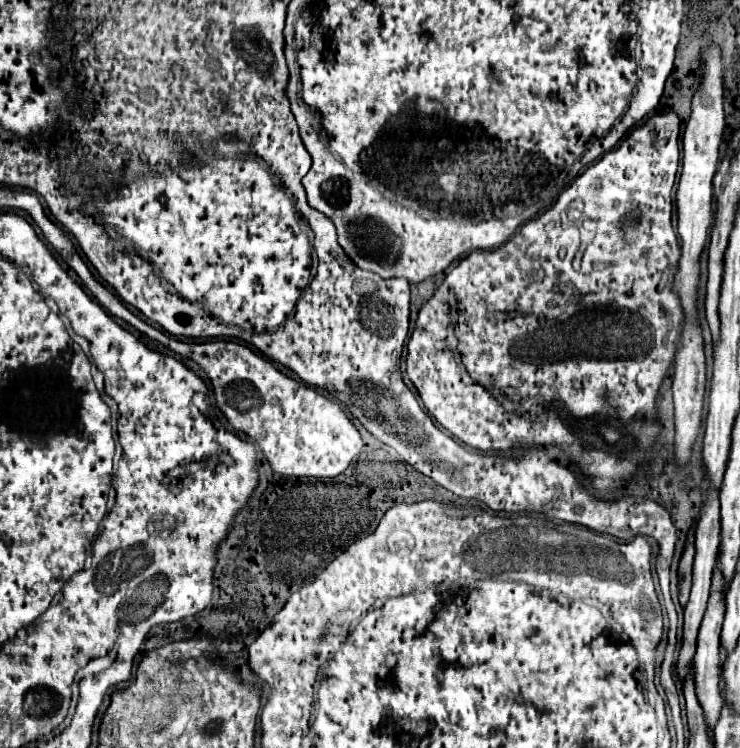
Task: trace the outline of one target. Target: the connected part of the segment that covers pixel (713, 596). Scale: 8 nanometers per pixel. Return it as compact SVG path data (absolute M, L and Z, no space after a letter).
M716 562L714 566L714 574L712 574L712 586L710 586L710 598L708 598L708 608L704 612L700 630L698 630L698 648L696 648L696 656L694 656L694 664L696 664L696 688L698 688L698 700L704 708L706 720L710 730L714 728L718 716L720 716L720 708L722 708L722 700L720 700L720 690L718 690L718 646L720 646L720 628L722 628L722 620L724 620L724 574Z

